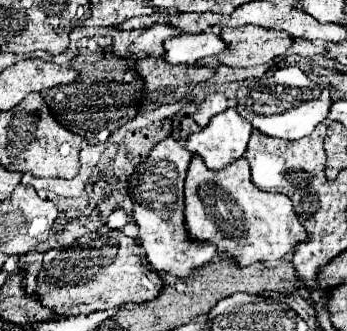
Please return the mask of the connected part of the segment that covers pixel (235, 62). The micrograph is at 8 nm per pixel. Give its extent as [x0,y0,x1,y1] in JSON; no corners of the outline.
[197,25,293,67]

